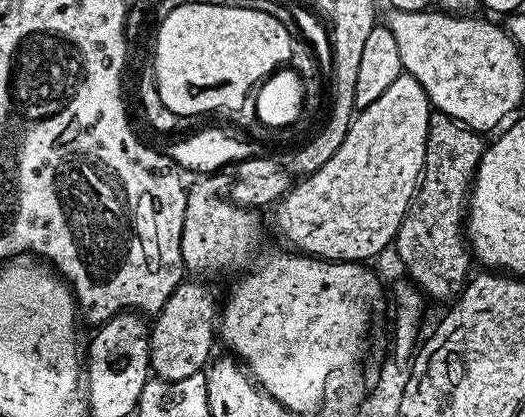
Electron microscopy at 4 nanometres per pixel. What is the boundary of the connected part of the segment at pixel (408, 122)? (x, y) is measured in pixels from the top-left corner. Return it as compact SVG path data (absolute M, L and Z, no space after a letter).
M403 72L386 89L380 100L361 107L355 113L344 144L324 168L295 181L290 191L273 207L274 226L291 242L295 251L316 258L329 258L331 262L361 262L374 258L393 243L398 235L406 209L420 185L422 165L426 162L426 133L432 107L424 88L411 74Z

